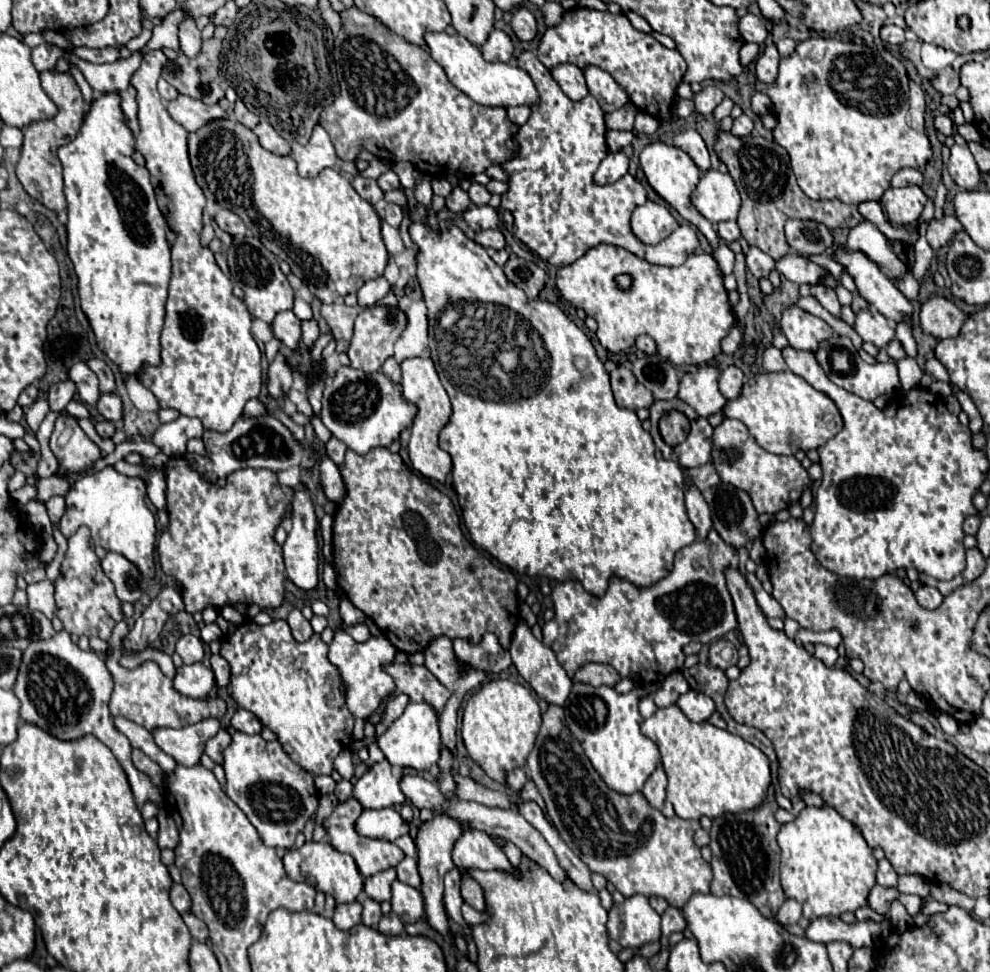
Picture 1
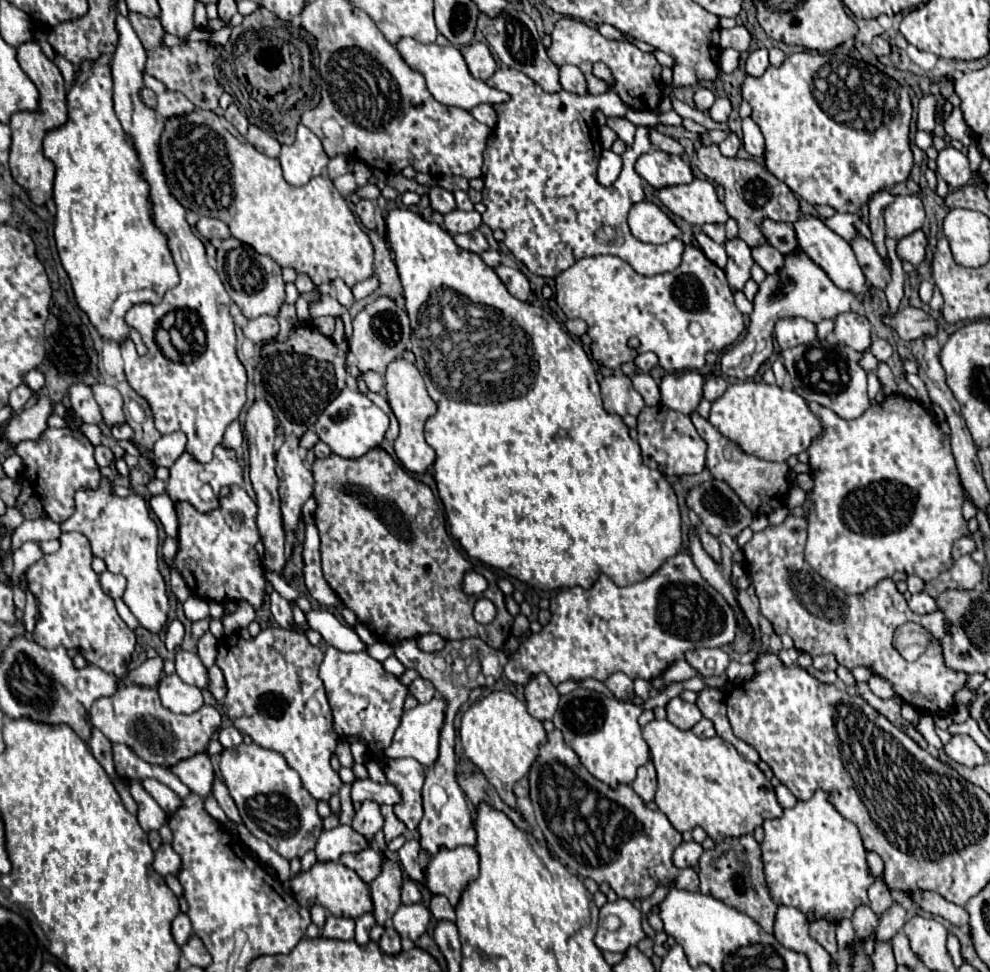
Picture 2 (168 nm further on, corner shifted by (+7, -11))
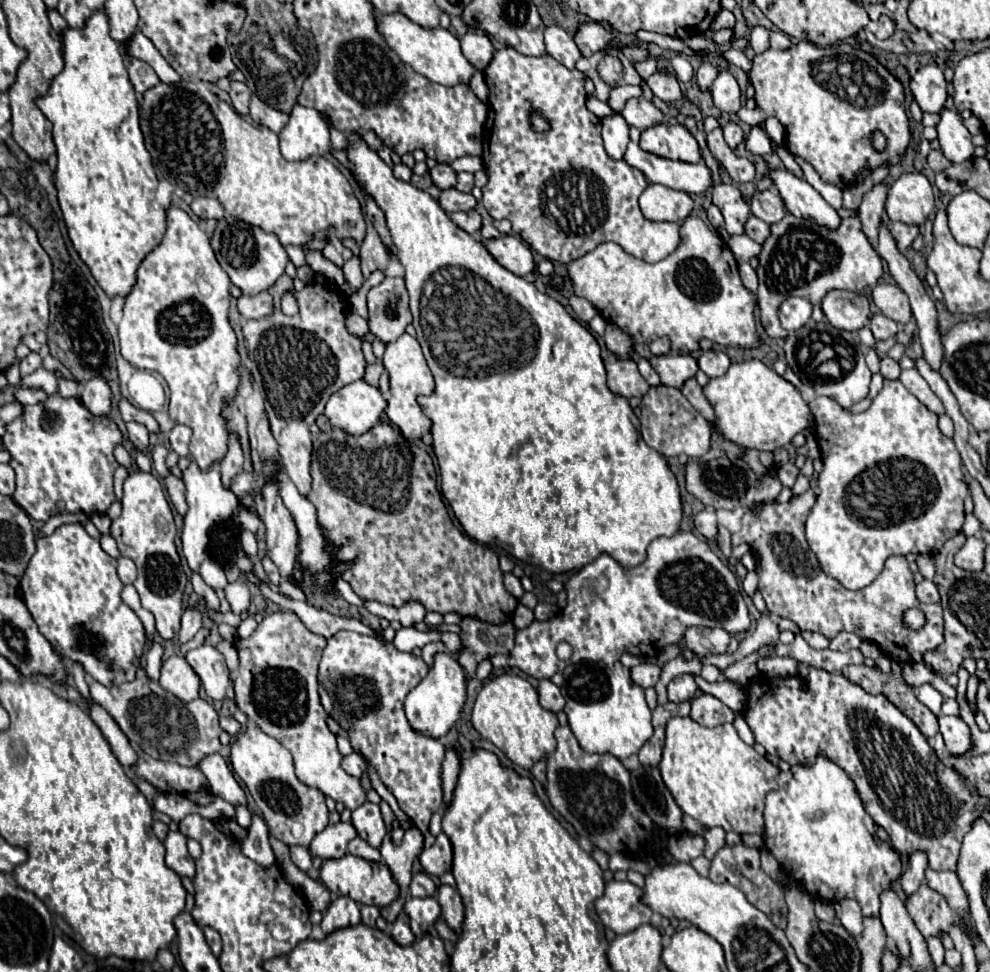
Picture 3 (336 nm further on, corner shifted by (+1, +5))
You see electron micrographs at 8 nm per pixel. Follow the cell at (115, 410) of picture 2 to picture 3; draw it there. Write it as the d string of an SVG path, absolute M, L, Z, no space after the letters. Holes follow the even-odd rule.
M120 398L120 402L118 402L118 410L120 410L120 414L122 414L122 420L124 420L124 422L128 422L128 420L142 422L150 432L158 432L158 422L152 418L152 414L150 414L150 412L146 412L146 410L140 410L140 408L132 406L132 404L130 404L128 400L124 400L124 398Z

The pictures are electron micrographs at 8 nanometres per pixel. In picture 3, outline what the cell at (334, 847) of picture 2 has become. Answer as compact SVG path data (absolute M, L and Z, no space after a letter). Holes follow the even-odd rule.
M338 822L326 826L310 844L310 852L314 856L320 856L322 860L328 858L340 858L346 854L346 846L350 840L354 840L356 830L350 822Z

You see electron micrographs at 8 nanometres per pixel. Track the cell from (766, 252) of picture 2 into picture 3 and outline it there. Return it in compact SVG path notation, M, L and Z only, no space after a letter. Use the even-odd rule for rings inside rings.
M750 216L746 222L746 234L756 240L758 244L764 244L764 240L770 236L770 226L766 222L762 222L756 216Z

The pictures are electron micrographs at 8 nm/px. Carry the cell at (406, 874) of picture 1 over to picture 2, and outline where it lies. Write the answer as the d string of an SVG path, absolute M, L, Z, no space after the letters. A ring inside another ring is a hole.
M406 880L402 884L402 904L416 904L422 900L422 894L418 890L418 886L412 880Z

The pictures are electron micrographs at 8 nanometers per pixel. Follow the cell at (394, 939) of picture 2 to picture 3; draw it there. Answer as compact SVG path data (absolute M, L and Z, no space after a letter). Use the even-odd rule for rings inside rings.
M400 912L400 916L396 918L396 922L392 924L392 940L396 940L398 944L402 946L408 946L412 944L414 940L414 934L410 930L410 924L408 924L408 916L404 916L404 912Z

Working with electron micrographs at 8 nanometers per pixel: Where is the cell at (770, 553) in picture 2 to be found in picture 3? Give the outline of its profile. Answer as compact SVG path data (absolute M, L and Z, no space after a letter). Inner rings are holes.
M808 490L800 496L792 496L786 504L764 504L760 516L754 516L752 512L748 512L742 520L740 532L732 534L732 544L734 546L746 542L746 544L750 544L750 548L758 556L758 562L760 562L758 568L756 568L758 578L760 578L758 588L760 588L764 600L766 600L766 606L768 606L770 614L788 618L788 620L796 622L800 626L800 630L820 632L826 638L834 638L842 630L852 630L862 640L870 640L870 642L878 644L880 650L884 654L888 654L892 660L898 660L898 662L908 660L908 662L924 664L922 654L934 650L934 646L938 646L940 640L944 640L944 636L942 636L942 606L940 604L922 604L922 602L918 602L918 598L914 594L912 572L910 572L908 562L906 562L904 556L890 556L884 564L884 570L878 574L878 578L870 586L866 586L862 590L856 590L856 592L844 588L836 578L824 574L818 558L810 550L810 546L806 542L806 536L804 536L804 522L808 518L814 502L816 502L816 494L814 494L814 490ZM912 606L918 606L920 610L924 610L926 620L928 620L926 626L920 632L912 632L902 624L902 612L912 608Z

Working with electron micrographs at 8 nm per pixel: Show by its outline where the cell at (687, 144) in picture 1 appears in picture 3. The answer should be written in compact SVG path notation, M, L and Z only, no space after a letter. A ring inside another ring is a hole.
M642 96L628 100L621 115L624 116L624 120L630 126L636 126L638 130L646 130L650 126L656 126L656 124L662 124L664 122L662 110L656 108L650 100L646 100Z

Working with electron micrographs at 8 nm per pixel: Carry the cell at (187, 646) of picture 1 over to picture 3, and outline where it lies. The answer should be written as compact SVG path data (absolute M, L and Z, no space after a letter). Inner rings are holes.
M198 646L186 654L188 664L194 668L194 672L200 676L202 688L212 700L222 700L226 696L226 688L230 686L228 668L224 662L224 656L214 646Z

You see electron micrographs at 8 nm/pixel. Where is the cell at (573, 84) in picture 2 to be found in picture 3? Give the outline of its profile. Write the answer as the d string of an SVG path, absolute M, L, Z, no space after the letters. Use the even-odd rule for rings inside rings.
M548 26L544 32L544 40L546 50L554 60L564 64L568 70L576 68L576 62L580 60L580 50L570 34L566 34L560 26Z

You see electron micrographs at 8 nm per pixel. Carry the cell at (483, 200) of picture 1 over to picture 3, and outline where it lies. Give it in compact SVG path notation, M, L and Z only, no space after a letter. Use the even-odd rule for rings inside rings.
M460 172L460 174L458 174L456 190L460 190L460 192L472 192L472 188L474 188L474 174L470 174L470 172Z

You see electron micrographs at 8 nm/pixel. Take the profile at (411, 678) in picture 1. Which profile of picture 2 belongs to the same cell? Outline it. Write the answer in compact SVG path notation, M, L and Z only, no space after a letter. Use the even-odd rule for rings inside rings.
M416 678L412 684L410 684L410 694L416 696L418 702L430 702L436 694L436 688L432 686L432 682L424 680L424 678Z

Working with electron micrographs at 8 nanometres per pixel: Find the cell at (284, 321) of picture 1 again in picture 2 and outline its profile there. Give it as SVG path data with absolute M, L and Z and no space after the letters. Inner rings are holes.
M258 316L256 320L248 320L248 324L242 328L244 336L252 342L266 342L270 338L278 336L278 322L274 316Z

